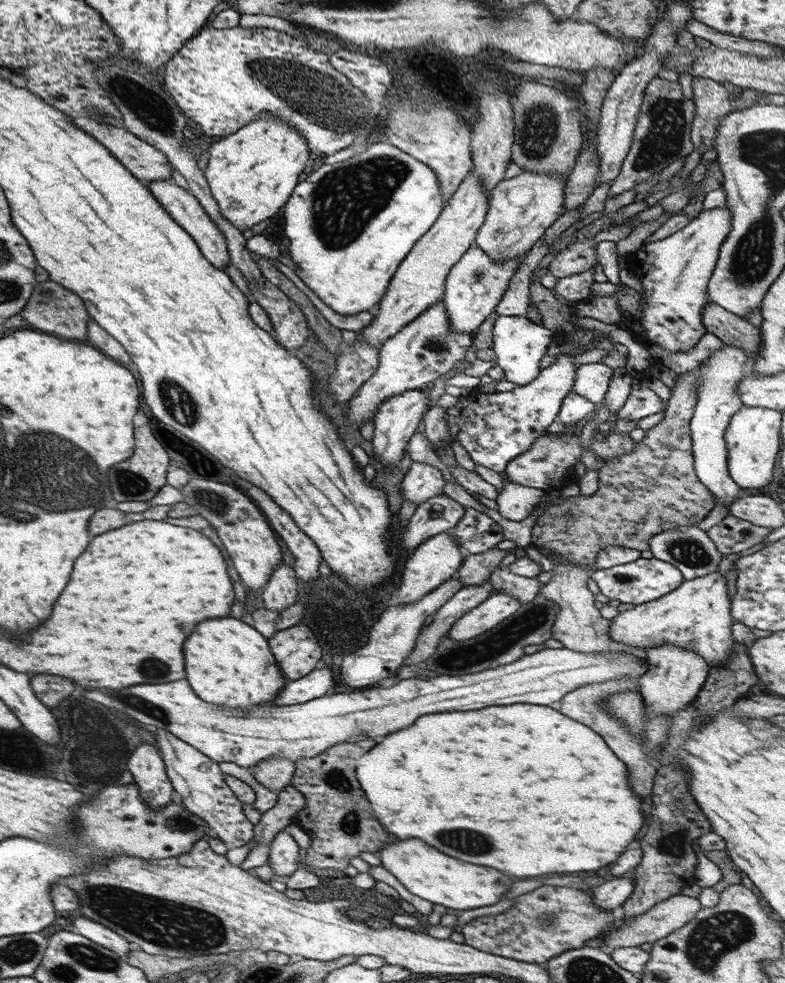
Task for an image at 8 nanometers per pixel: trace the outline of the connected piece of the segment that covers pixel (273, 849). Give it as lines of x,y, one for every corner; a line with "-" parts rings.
279,830
271,838
269,844
268,866
271,867
273,875
287,879
295,870
299,863
299,847
292,836
284,830

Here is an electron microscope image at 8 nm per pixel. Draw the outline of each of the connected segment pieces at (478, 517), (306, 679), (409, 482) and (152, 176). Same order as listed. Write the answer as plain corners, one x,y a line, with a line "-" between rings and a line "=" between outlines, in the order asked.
465,506
463,508
463,517
447,530
447,534
455,540
464,554
485,552
503,540
501,530
491,518
479,510
=
329,664
323,668
317,667
297,680
286,681
279,689
279,695
275,695
275,699
271,701
271,705
282,707
301,704
333,692
335,684
331,678
=
412,462
401,479
401,494
403,500
417,507
431,496
441,494
445,483
437,468
425,463
=
77,114
68,115
67,117
71,119
71,123
75,123
75,126
101,143
138,181
143,183
171,181
171,165
168,164
166,156
150,144
139,140
139,137
127,132
122,126
115,127
109,124
99,124
92,117

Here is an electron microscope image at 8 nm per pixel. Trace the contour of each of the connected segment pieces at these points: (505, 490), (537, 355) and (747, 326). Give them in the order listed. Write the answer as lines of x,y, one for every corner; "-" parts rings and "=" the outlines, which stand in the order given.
502,476
502,489
497,491
495,502
497,504
497,512
510,521
521,521
529,516
536,508
539,497
546,491
537,488
529,488
529,486
519,486
511,480
507,480
507,476
=
521,316
495,317
492,326
491,350
495,353
495,364
503,370
503,380
516,386
526,386
539,376
539,360
546,355
547,344
556,338
557,333
536,325
=
705,303
701,311
701,322
706,332
717,336
725,345
739,347
747,358
757,355
761,330
745,318
738,318
715,303

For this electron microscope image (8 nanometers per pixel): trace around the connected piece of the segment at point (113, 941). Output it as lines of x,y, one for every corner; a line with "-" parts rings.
83,916
75,918
72,925
75,927
75,933
77,932
77,934
87,938
87,940
94,944
115,952
115,954
118,954
122,958
125,957
125,954
129,950
133,949
133,946
129,942
123,940
121,936
112,932
109,928
101,926
101,924
97,924
97,922

